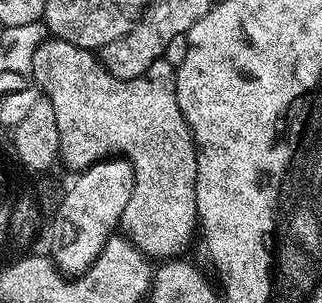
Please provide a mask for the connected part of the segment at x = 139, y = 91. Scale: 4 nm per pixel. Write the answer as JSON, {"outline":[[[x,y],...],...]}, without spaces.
{"outline":[[[45,38],[35,51],[34,65],[31,72],[32,82],[36,83],[41,89],[42,96],[49,100],[51,109],[55,109],[55,121],[59,125],[59,143],[61,145],[60,160],[66,163],[73,170],[73,173],[80,173],[93,163],[99,163],[102,159],[108,157],[124,157],[128,159],[129,164],[133,166],[133,188],[131,189],[131,201],[127,201],[127,209],[123,209],[120,230],[124,232],[130,243],[135,244],[146,257],[153,255],[165,255],[161,257],[177,257],[182,254],[181,250],[193,239],[193,231],[198,230],[197,221],[197,202],[195,201],[195,181],[197,180],[197,146],[193,143],[193,134],[179,109],[177,100],[177,73],[175,68],[169,64],[163,57],[147,69],[145,75],[140,75],[134,79],[120,79],[111,73],[101,64],[100,58],[94,52],[83,49],[79,45],[71,45],[71,41]]]}

